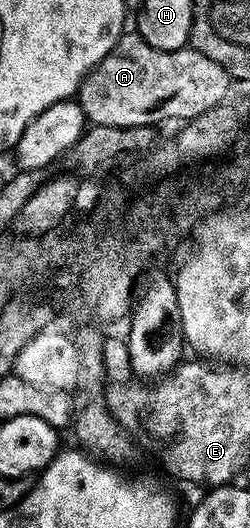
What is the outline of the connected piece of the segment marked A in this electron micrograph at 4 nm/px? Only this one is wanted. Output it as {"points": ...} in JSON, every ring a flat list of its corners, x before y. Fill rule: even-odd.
{"points":[[128,30,120,35,110,54,88,71,88,76,80,83,78,103,85,121,92,126,161,126,167,120,187,122,206,114,206,110,214,110,214,106,229,99,228,84,228,72,198,49,185,46,178,50,158,50,143,40,139,32]]}

